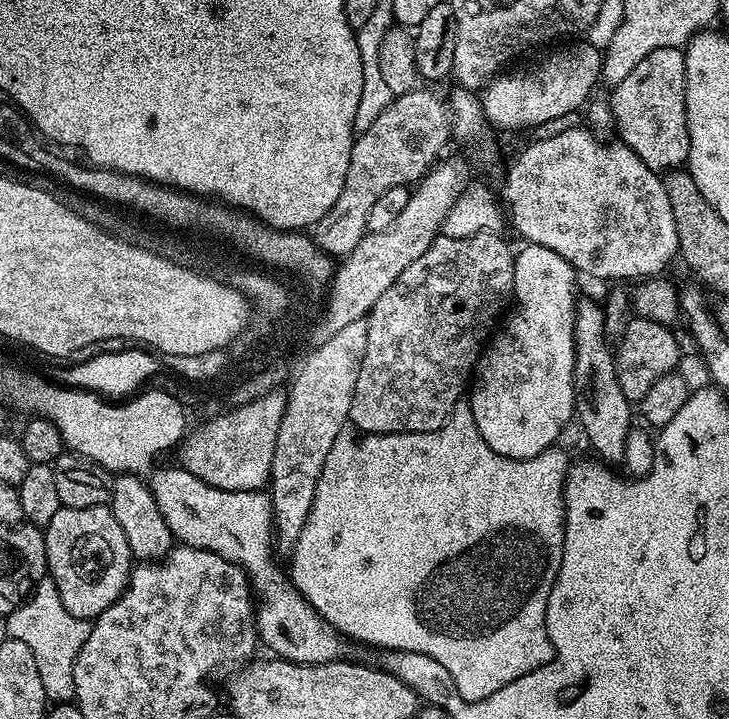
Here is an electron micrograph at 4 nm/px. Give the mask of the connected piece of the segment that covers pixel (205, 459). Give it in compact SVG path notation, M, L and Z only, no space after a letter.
M267 391L264 396L248 404L205 419L196 429L189 431L179 445L179 463L190 474L202 478L215 488L227 492L263 489L272 479L272 459L280 423L284 417L286 396L283 391Z

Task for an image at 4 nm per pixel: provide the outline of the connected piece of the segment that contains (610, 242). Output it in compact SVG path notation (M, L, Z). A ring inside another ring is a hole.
M587 127L564 128L561 132L556 132L553 136L548 136L545 140L536 140L529 148L524 148L520 152L520 157L508 168L508 177L504 180L503 203L506 205L506 212L512 215L512 224L516 227L516 232L521 236L521 241L546 246L546 250L554 250L554 254L562 254L566 262L570 262L577 273L593 276L596 280L616 280L612 282L624 282L620 280L639 281L641 278L656 278L660 272L673 259L677 259L680 247L678 246L678 230L674 226L674 210L670 210L670 198L666 198L666 186L664 185L661 173L651 172L630 150L627 144L615 142L616 144L603 144L601 137Z

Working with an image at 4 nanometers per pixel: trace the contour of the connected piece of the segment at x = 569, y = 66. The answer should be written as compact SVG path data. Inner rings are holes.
M576 42L565 43L568 44L565 48L550 53L533 68L513 67L495 76L480 96L489 124L496 128L536 128L560 120L579 108L581 111L593 95L592 87L600 80L602 52L587 42L572 43Z

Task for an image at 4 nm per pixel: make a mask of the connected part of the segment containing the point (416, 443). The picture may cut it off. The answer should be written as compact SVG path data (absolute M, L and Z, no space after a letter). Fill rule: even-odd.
M468 402L457 404L447 422L439 430L429 432L361 432L355 424L349 422L340 431L338 438L334 438L330 454L326 454L326 466L322 466L322 474L318 478L308 521L290 557L290 579L310 602L310 606L314 606L314 610L349 641L361 640L364 644L373 644L379 650L417 652L434 658L434 662L442 662L442 666L446 666L449 681L461 700L490 698L490 694L502 690L502 686L510 686L514 678L522 678L522 674L545 668L554 659L552 643L544 629L544 619L550 590L562 566L564 479L570 467L567 454L558 449L553 446L525 460L515 460L490 450L482 434L478 434L472 405Z

